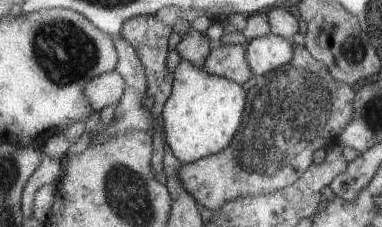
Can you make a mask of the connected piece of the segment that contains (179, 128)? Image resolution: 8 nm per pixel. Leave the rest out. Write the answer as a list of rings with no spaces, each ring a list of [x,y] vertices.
[[[180,59],[173,73],[171,94],[164,101],[162,110],[164,136],[174,158],[181,163],[191,163],[219,153],[230,145],[242,121],[246,98],[247,95],[240,85],[208,74]]]

